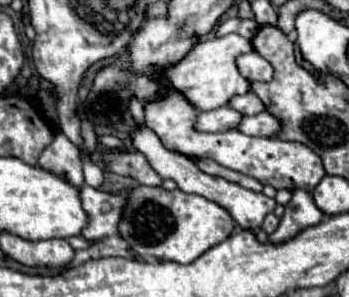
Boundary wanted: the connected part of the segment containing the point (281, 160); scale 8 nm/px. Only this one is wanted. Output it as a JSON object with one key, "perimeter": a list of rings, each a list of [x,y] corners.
{"perimeter":[[[164,87],[160,97],[144,105],[146,127],[150,127],[170,151],[178,151],[192,159],[212,159],[222,167],[244,173],[258,179],[262,185],[272,185],[274,189],[306,189],[312,191],[320,179],[326,175],[322,159],[304,143],[284,141],[280,137],[250,137],[242,131],[224,131],[224,133],[202,133],[196,131],[196,107],[180,95],[174,87]]]}

